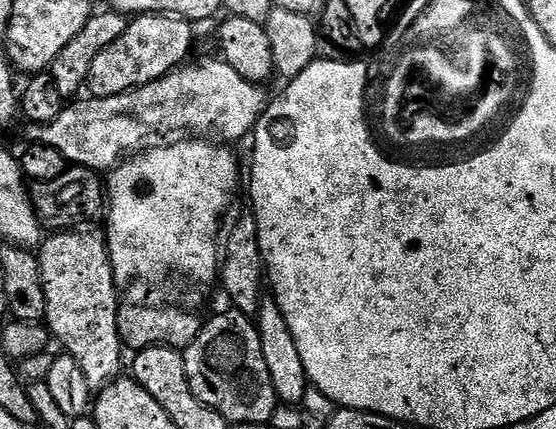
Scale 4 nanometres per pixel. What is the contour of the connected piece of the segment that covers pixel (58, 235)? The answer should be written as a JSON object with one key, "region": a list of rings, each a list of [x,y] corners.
{"region":[[[53,232],[39,248],[41,283],[45,293],[44,325],[83,368],[90,387],[105,388],[122,373],[123,343],[117,330],[117,282],[109,259],[109,244],[97,232]]]}

